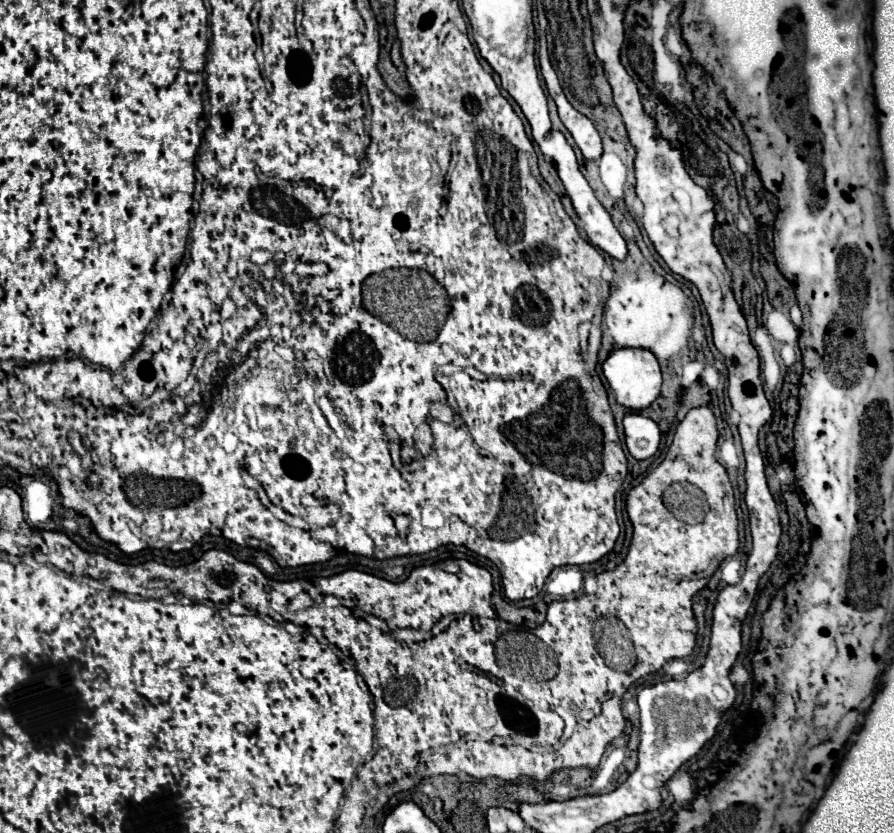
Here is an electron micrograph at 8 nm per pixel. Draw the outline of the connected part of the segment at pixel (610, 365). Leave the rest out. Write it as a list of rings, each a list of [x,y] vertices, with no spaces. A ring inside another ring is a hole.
[[[618,348],[616,352],[610,352],[606,356],[606,360],[602,362],[602,372],[604,372],[610,388],[614,390],[616,400],[624,408],[644,410],[660,396],[662,372],[660,372],[656,356],[652,356],[652,352],[648,352],[646,348]]]

